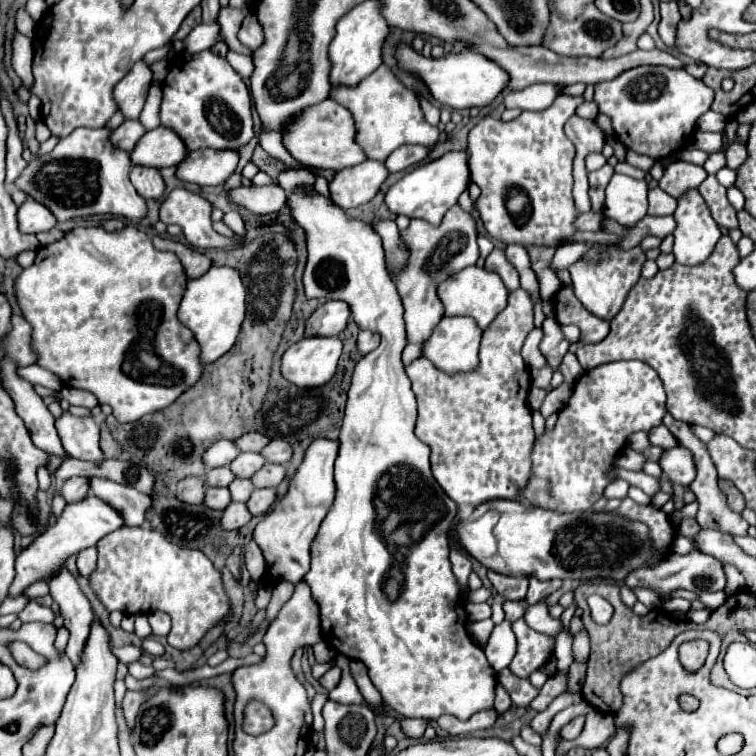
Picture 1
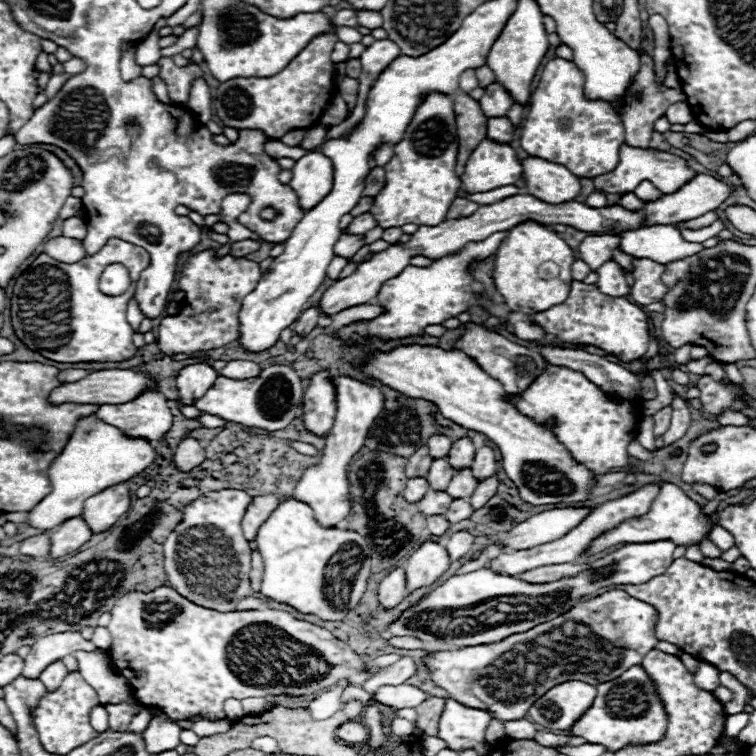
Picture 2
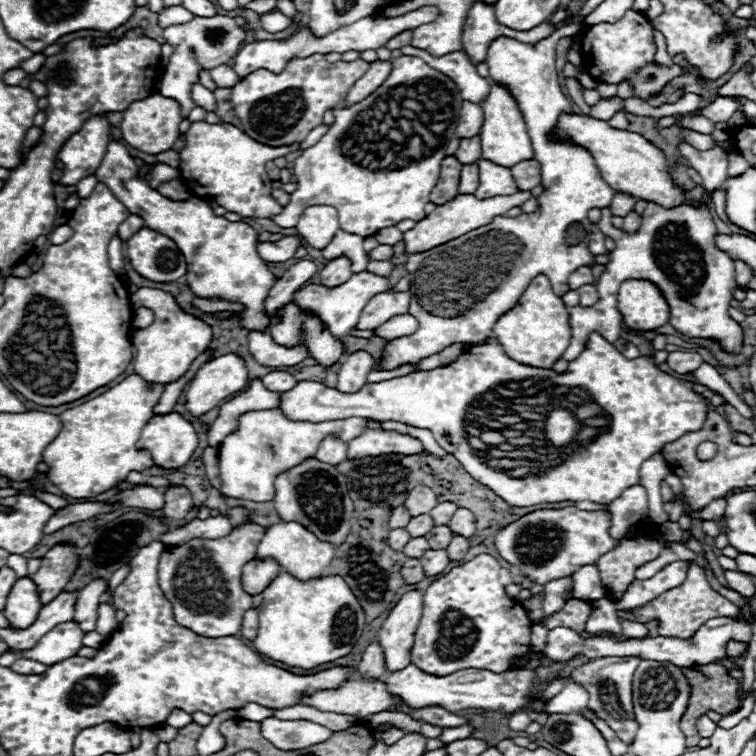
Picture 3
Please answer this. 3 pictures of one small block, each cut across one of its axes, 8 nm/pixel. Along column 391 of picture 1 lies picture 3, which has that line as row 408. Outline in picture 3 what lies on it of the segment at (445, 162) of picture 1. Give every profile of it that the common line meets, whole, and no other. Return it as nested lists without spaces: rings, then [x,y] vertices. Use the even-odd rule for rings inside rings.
[[[224,354],[206,362],[194,376],[186,392],[186,408],[202,416],[226,396],[240,392],[248,384],[248,368],[238,354]]]

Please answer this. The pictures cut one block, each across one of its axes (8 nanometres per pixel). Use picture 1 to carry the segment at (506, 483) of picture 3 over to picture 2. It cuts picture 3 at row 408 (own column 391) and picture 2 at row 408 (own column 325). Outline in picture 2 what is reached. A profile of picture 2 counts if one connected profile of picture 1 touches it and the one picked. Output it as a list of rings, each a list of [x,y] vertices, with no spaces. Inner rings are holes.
[[[268,366],[252,380],[232,380],[218,376],[214,386],[196,400],[194,406],[200,412],[220,416],[226,422],[240,422],[244,426],[258,426],[266,430],[282,430],[300,414],[300,400],[304,392],[300,376],[290,366]],[[550,366],[540,378],[534,380],[534,384],[524,394],[514,394],[512,400],[520,412],[524,412],[526,416],[532,416],[540,424],[548,418],[556,418],[554,432],[560,438],[560,442],[572,452],[572,456],[578,462],[586,464],[596,474],[606,474],[612,468],[622,468],[628,464],[626,448],[628,448],[630,440],[636,436],[636,414],[638,414],[638,420],[642,418],[642,404],[640,402],[638,402],[638,406],[636,406],[636,402],[628,402],[628,400],[614,402],[612,396],[604,394],[582,372],[574,372],[564,366]]]

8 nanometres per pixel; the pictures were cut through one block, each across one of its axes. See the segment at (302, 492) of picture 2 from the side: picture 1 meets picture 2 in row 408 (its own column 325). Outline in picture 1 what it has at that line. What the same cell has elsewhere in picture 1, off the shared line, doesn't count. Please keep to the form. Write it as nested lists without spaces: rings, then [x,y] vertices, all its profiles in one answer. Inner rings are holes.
[[[302,338],[282,356],[282,374],[296,386],[314,388],[326,384],[334,372],[342,352],[340,338]]]

